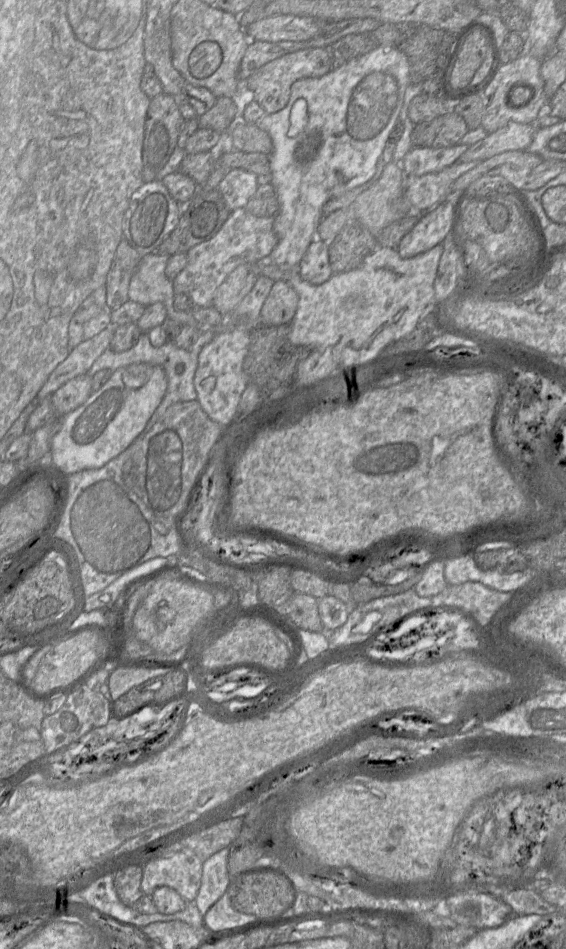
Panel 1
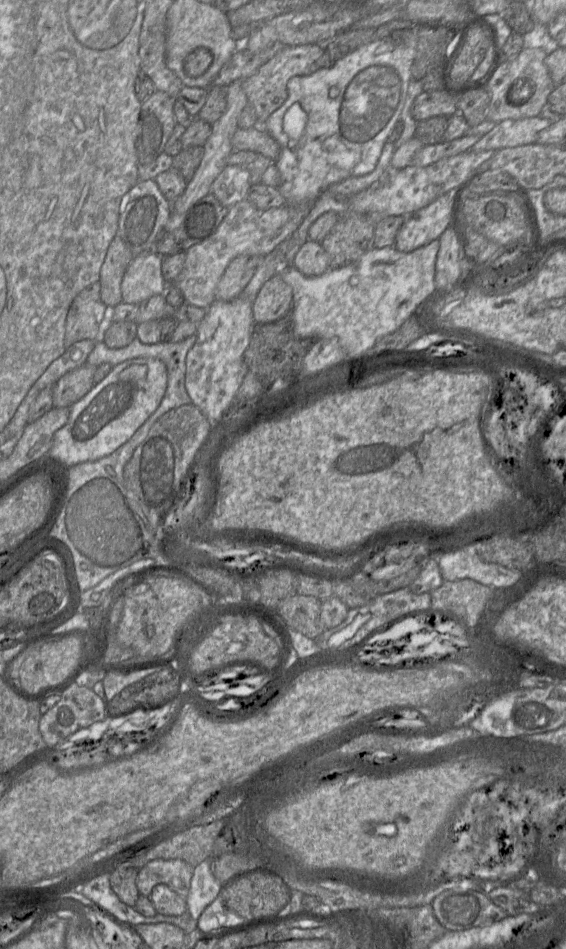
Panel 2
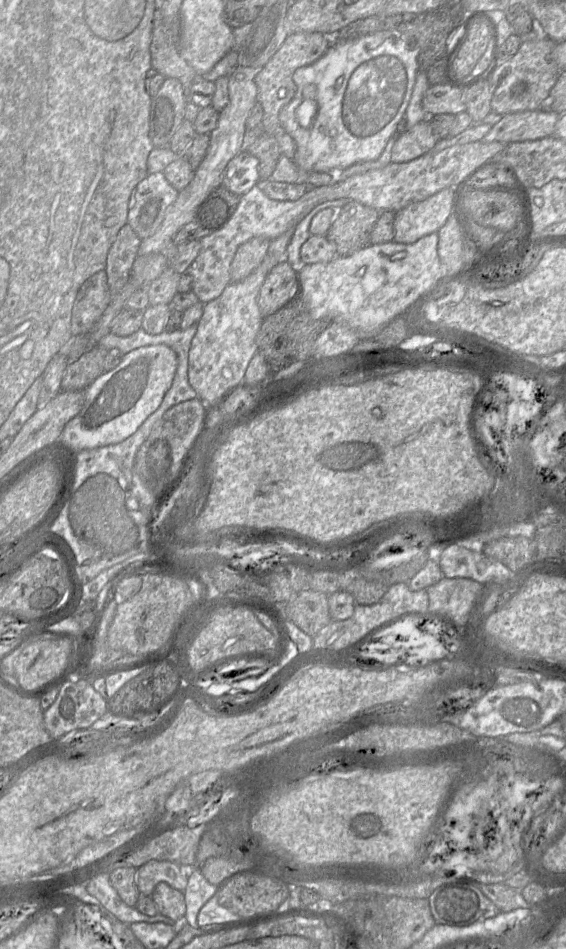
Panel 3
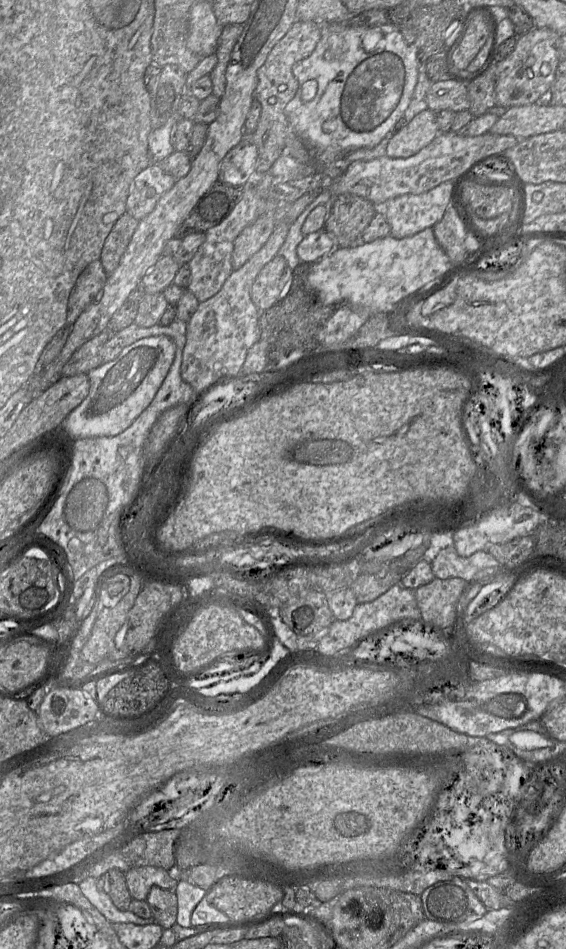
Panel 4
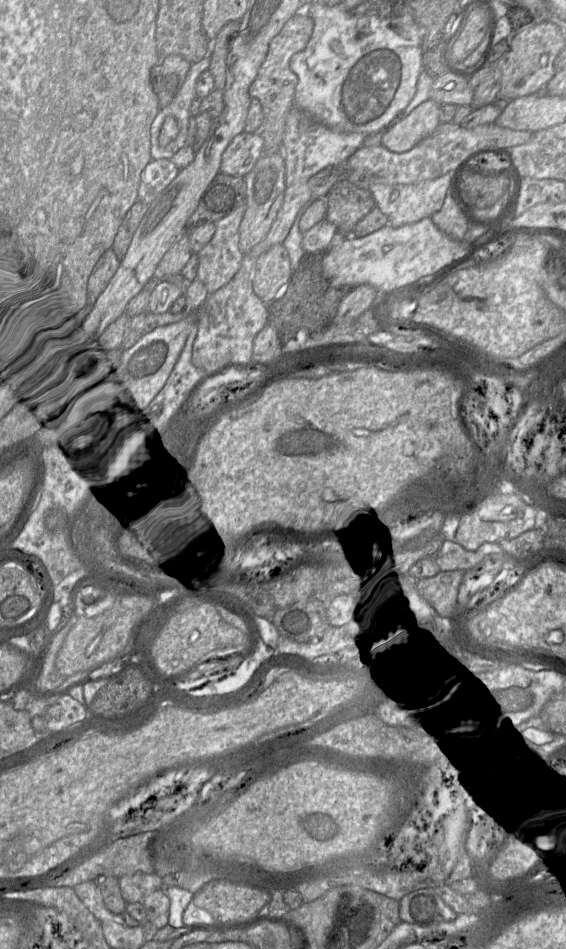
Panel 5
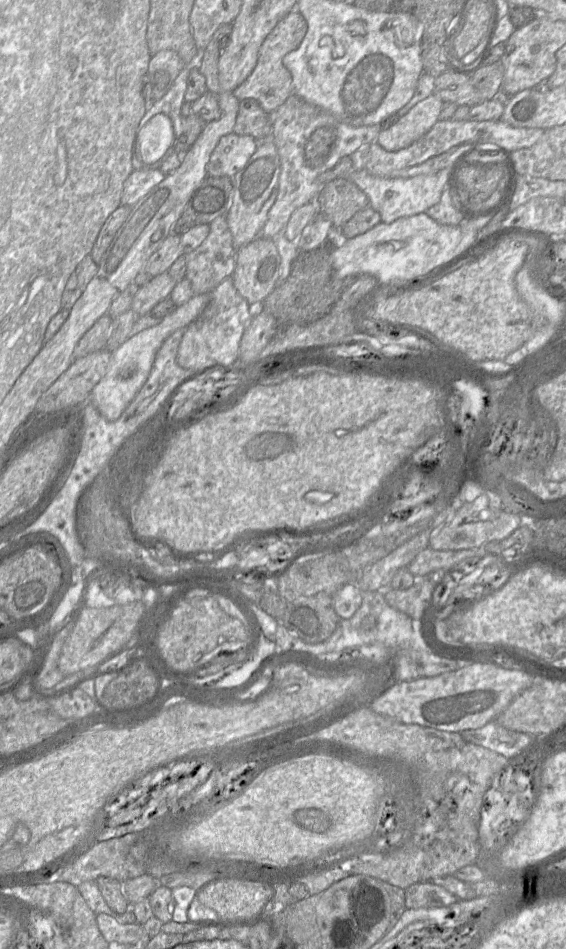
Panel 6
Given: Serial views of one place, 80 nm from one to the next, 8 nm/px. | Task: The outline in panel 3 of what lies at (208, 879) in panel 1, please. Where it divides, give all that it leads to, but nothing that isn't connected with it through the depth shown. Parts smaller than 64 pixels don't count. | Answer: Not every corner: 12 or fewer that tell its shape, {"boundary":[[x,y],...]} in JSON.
{"boundary":[[194,867],[184,890],[184,917],[193,928],[203,905],[217,892]]}

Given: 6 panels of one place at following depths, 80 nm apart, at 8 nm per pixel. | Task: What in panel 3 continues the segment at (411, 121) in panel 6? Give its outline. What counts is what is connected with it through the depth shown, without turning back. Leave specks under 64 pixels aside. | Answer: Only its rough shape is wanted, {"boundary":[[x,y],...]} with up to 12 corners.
{"boundary":[[428,117],[396,140],[391,162],[416,159],[438,137]]}

